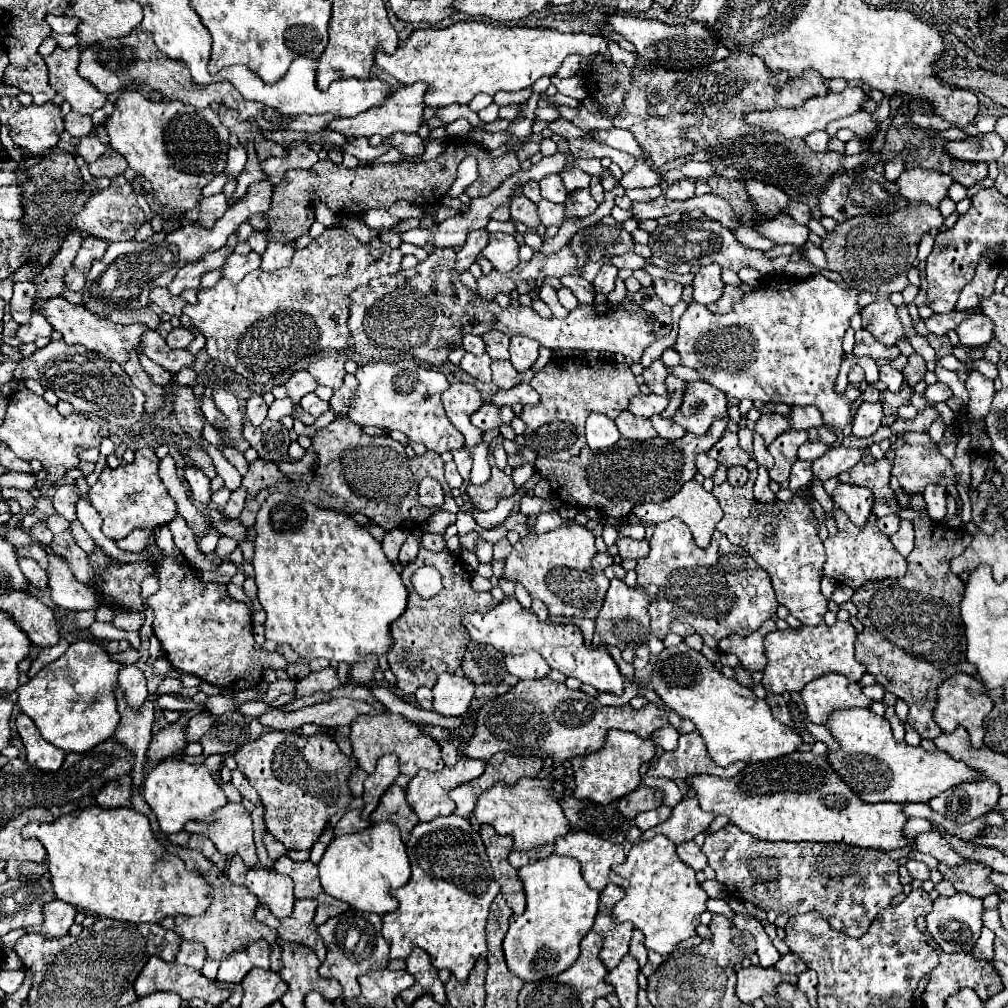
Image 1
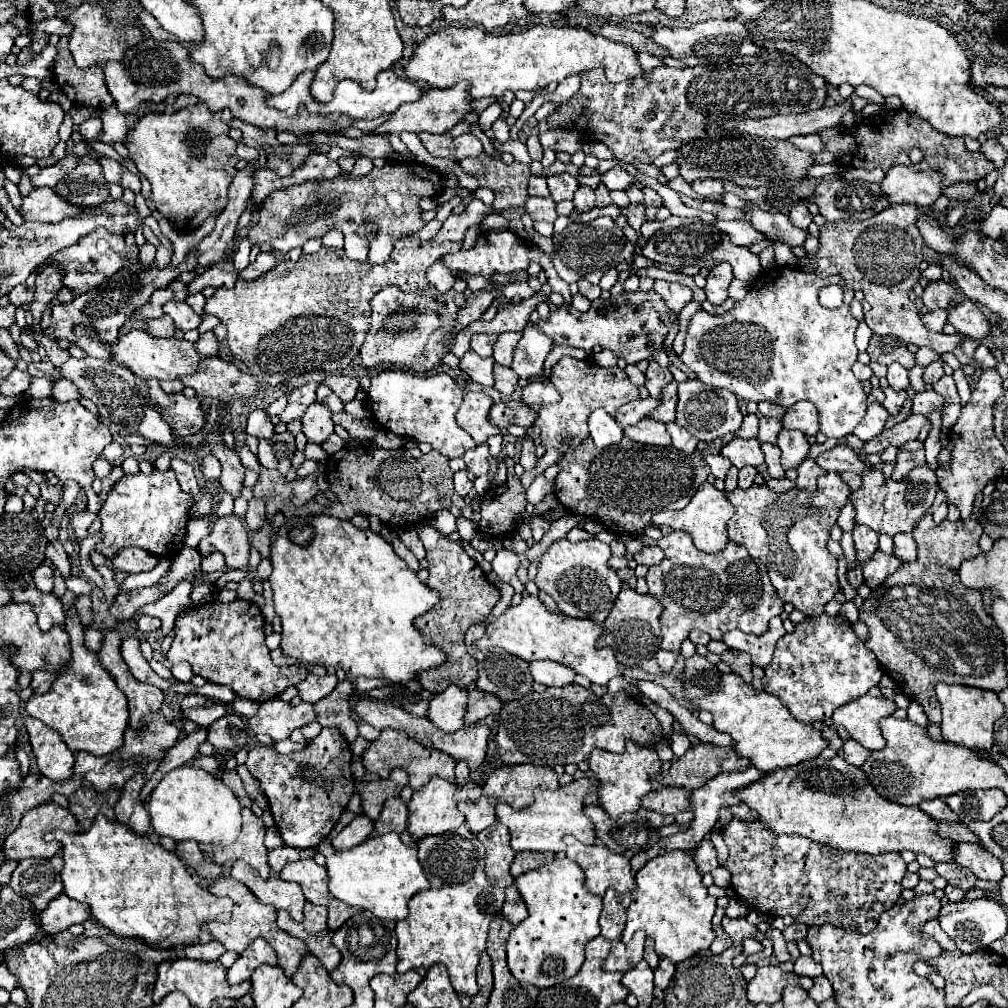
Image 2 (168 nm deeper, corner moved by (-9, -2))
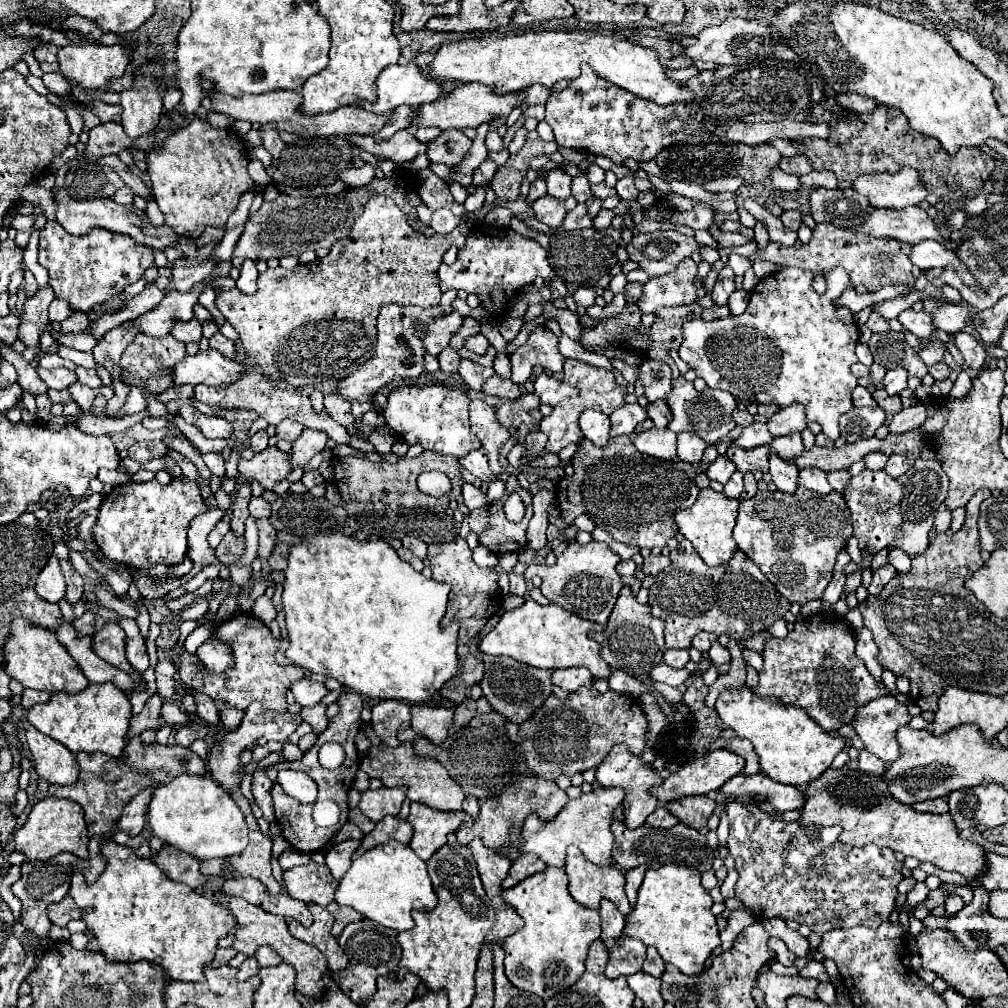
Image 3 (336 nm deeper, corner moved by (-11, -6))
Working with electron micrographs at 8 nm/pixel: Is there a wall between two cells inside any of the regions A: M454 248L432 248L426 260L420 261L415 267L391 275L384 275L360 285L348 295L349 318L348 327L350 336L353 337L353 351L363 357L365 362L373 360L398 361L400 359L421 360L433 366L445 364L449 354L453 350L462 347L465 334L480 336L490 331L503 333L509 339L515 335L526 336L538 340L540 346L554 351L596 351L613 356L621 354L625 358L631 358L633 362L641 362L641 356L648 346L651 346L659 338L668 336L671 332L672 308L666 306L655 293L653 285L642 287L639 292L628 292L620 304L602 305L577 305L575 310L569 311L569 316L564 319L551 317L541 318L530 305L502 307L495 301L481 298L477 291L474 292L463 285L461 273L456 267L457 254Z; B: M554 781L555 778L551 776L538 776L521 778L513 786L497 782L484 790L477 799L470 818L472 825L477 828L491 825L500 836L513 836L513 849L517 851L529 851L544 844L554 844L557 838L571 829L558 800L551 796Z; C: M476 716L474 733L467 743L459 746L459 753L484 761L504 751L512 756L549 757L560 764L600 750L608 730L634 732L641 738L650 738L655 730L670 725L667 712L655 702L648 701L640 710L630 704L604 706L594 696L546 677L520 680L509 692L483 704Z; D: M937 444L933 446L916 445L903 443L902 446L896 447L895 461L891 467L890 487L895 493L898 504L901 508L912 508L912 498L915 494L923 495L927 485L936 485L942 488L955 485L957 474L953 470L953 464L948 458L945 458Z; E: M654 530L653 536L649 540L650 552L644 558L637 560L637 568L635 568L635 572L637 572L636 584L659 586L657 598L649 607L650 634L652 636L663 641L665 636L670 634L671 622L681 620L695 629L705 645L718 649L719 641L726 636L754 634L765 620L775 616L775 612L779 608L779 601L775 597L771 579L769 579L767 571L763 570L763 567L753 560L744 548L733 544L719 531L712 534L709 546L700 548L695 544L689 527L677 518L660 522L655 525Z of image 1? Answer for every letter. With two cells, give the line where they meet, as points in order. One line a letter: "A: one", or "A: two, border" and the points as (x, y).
A: one
B: one
C: one
D: one
E: one

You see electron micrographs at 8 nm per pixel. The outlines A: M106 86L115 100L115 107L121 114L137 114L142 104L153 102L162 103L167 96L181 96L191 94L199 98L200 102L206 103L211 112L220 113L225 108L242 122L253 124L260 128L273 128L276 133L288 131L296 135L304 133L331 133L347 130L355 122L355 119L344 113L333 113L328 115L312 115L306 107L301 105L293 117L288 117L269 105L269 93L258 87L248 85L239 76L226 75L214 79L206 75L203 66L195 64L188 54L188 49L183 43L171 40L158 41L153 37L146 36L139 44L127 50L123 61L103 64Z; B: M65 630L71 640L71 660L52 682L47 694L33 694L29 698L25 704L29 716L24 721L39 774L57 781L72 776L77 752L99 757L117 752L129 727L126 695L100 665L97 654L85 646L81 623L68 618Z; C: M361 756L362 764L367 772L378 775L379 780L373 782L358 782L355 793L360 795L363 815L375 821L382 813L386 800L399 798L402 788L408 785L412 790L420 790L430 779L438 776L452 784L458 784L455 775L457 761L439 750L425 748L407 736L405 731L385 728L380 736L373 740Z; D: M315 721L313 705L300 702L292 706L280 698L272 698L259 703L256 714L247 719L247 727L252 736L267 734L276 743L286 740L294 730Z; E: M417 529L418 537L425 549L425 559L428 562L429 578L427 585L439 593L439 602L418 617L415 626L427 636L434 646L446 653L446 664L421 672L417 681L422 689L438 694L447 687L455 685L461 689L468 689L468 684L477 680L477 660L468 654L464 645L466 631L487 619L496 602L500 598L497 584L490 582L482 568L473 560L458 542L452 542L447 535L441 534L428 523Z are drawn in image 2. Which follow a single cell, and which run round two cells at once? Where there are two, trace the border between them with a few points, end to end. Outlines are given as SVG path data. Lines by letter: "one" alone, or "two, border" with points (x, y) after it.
A: one
B: two, border (29, 715), (51, 727), (75, 754)
C: two, border (379, 779), (386, 778), (395, 768), (401, 768), (406, 772), (409, 783)
D: one
E: one

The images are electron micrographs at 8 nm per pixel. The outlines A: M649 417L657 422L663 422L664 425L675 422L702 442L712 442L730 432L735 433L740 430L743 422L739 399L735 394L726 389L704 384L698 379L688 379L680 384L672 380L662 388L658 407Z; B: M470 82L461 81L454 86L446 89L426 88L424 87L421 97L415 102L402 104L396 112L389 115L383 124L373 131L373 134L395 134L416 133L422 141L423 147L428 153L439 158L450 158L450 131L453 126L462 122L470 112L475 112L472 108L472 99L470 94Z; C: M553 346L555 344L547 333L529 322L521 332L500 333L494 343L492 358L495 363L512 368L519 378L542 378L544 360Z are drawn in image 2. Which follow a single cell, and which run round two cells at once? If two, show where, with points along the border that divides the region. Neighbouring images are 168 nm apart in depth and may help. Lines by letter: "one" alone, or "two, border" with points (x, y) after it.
A: two, border (678, 383), (676, 388), (675, 421)
B: two, border (449, 134), (446, 132), (435, 134), (423, 131), (419, 135)
C: two, border (521, 332), (513, 348), (510, 366)

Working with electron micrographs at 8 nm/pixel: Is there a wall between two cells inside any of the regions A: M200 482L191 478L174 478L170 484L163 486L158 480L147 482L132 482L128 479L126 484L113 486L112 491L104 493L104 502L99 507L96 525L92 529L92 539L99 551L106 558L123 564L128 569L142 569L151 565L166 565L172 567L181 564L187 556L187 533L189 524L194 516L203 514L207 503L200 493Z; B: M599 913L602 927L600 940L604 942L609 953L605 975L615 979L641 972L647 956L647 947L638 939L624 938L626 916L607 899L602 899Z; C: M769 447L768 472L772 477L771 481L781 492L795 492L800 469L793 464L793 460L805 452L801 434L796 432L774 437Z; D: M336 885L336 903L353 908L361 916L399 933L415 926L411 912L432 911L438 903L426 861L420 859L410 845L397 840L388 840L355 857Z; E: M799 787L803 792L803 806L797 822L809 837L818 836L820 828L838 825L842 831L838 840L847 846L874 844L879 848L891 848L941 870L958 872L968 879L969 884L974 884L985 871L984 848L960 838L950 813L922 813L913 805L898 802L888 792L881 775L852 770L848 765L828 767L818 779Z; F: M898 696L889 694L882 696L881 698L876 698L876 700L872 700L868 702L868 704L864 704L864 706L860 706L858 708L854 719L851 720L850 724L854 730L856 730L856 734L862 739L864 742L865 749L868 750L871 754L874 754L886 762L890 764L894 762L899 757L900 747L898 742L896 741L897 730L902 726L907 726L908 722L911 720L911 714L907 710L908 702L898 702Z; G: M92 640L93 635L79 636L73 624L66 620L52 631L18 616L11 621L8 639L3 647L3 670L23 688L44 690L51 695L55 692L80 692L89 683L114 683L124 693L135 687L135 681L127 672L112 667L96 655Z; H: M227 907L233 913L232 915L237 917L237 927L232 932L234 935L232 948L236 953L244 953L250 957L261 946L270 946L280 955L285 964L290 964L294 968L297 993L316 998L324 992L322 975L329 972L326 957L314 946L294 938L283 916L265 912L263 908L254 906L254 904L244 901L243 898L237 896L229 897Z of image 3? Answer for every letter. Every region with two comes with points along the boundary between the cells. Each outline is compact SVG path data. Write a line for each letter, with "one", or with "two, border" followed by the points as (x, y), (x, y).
A: one
B: one
C: two, border (770, 450), (772, 449), (782, 459), (792, 461)
D: one
E: one
F: one
G: two, border (55, 631), (55, 637), (73, 658), (89, 682)
H: one

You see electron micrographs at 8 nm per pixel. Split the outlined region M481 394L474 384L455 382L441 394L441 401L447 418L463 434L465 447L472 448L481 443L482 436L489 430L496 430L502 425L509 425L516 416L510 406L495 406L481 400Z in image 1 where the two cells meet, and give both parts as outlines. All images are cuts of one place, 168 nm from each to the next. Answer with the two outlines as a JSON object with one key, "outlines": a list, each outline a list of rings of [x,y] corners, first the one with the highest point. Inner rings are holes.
{"outlines":[[[[467,382],[450,384],[449,388],[441,394],[441,401],[447,418],[463,434],[466,448],[475,447],[482,442],[484,432],[470,422],[471,414],[479,410],[480,406],[484,404],[481,398],[475,385]]],[[[484,402],[479,410],[471,414],[470,422],[485,433],[489,430],[496,430],[502,425],[509,425],[515,416],[510,406],[495,406]]]]}

